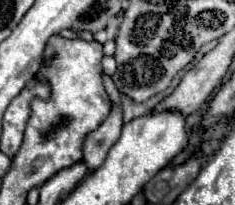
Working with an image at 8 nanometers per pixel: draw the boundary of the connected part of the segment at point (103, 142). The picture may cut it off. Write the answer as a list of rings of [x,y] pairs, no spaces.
[[[103,72],[101,74],[103,78],[103,86],[105,90],[109,92],[109,98],[113,102],[113,110],[111,114],[107,116],[107,120],[87,136],[85,140],[85,146],[83,146],[83,160],[85,164],[95,170],[103,164],[109,148],[117,142],[117,138],[121,136],[121,128],[123,128],[123,122],[121,122],[121,104],[119,104],[119,92],[113,84],[113,80]]]

